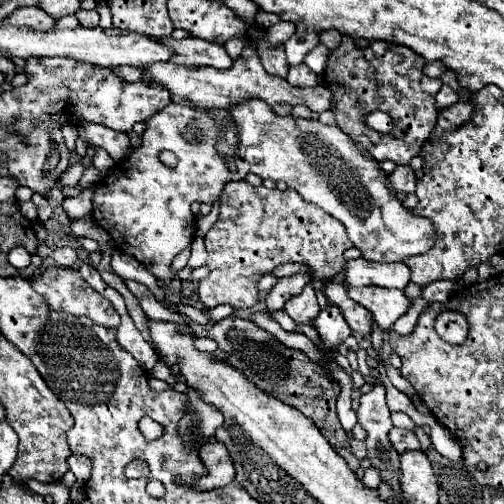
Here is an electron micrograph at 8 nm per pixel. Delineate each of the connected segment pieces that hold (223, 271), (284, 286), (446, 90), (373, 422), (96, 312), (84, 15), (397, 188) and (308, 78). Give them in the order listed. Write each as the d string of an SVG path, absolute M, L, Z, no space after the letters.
M247 180L239 182L229 182L221 194L221 212L217 222L211 226L211 230L205 236L205 248L209 252L207 266L211 268L209 278L199 282L199 300L207 308L215 308L219 304L231 304L235 308L251 308L259 300L259 290L257 290L257 280L277 268L279 264L287 262L299 262L305 264L313 270L313 278L329 282L335 278L343 268L345 268L345 258L343 252L351 248L345 228L339 220L333 220L327 212L321 212L315 204L305 202L295 190L269 190L265 186L251 186Z
M299 272L293 276L285 276L281 278L267 294L267 310L283 310L285 302L297 294L303 292L303 288L311 282L311 274L309 272Z
M447 84L441 86L441 90L437 92L437 108L441 110L443 106L449 106L449 104L455 104L459 100L459 90L457 88L451 88Z
M375 382L369 394L363 394L359 398L359 410L357 410L357 422L367 430L367 458L371 460L371 466L381 472L381 478L391 482L395 500L401 500L401 494L397 492L399 484L399 454L393 452L389 444L389 430L393 428L391 412L385 402L385 386L381 382Z
M49 268L45 270L43 274L35 276L31 280L31 286L37 294L41 294L47 302L49 302L49 308L57 310L57 312L69 312L73 316L87 316L91 318L95 324L101 324L101 326L107 326L107 328L117 328L121 318L119 314L115 312L115 308L111 306L109 300L105 300L99 292L95 292L83 278L77 270L67 270L67 268Z
M79 10L75 18L77 18L79 26L85 26L85 28L99 26L99 12L97 10Z
M397 166L395 172L389 176L389 182L391 182L393 192L397 192L397 194L401 194L401 192L413 194L415 184L417 184L417 180L413 176L413 170L409 166Z
M299 64L299 66L289 68L287 82L291 86L315 86L317 84L317 74L313 74L305 64Z

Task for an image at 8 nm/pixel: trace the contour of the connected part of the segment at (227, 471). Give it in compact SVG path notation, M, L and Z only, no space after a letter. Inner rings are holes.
M221 442L205 444L205 448L201 448L201 452L199 452L199 456L209 474L197 480L197 484L195 484L197 490L211 490L211 488L227 486L233 482L235 468L233 468L233 460L231 460L225 444L221 444Z

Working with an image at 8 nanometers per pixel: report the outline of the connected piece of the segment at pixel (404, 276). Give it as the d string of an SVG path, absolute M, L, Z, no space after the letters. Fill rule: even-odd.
M365 258L347 260L345 282L349 286L379 286L403 290L411 280L411 272L403 262L373 264Z

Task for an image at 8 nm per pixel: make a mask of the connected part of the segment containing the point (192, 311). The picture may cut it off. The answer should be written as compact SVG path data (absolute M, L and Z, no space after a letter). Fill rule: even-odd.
M177 304L177 310L183 316L187 316L189 320L193 320L193 322L197 322L201 326L207 326L209 324L209 310L205 310L205 308L193 308L189 304Z

